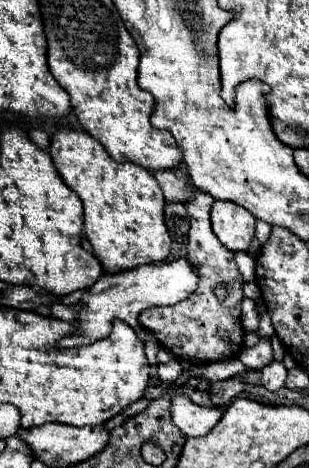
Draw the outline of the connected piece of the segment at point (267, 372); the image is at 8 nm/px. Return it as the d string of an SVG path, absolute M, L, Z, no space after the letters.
M271 360L265 368L261 368L263 386L265 386L269 392L275 392L275 390L279 390L281 386L285 386L285 378L287 378L287 368L285 368L283 362Z

